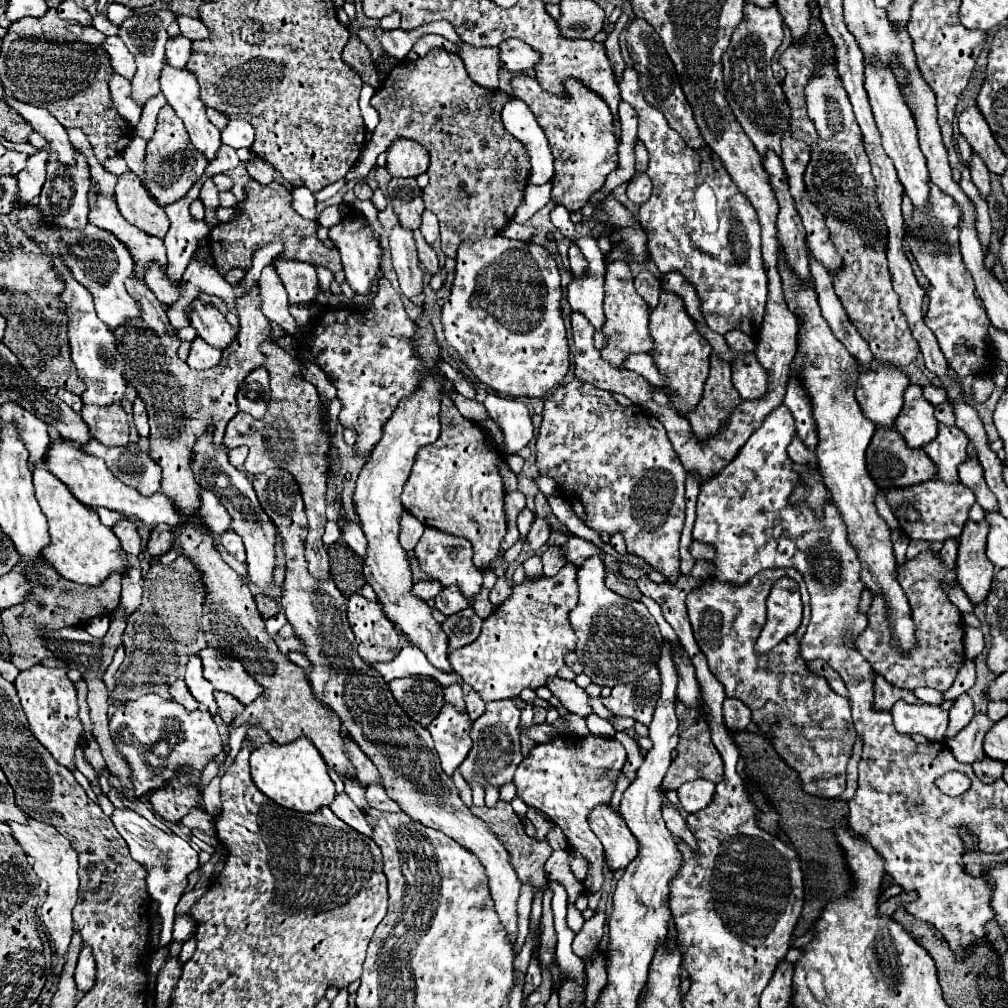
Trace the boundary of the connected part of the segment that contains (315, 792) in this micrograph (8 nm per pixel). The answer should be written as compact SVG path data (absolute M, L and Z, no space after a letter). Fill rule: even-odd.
M297 738L285 746L277 742L261 744L253 750L249 762L255 786L285 808L297 812L315 812L321 806L329 806L335 798L335 784L329 778L329 768L309 738Z

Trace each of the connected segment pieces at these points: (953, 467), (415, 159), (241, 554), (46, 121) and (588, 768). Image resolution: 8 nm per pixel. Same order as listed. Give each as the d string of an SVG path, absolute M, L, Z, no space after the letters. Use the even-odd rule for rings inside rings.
M945 424L939 426L937 438L923 446L927 456L937 466L937 476L935 476L937 480L949 482L949 484L959 482L957 468L967 458L967 444L969 444L969 438L957 426L945 426Z
M397 138L393 146L387 148L387 170L391 176L397 178L409 178L419 176L429 166L429 154L427 150L409 140L409 138Z
M227 530L227 532L221 536L221 544L225 546L225 550L227 550L233 558L237 558L239 562L245 562L245 546L243 546L241 536L239 536L237 532Z
M5 96L5 100L11 108L15 108L35 128L35 132L39 132L49 142L49 146L59 154L59 160L65 166L73 166L77 150L69 142L69 134L67 134L65 126L61 126L45 108L37 108L37 106L19 102L13 96L9 96L9 98Z
M585 736L581 744L567 742L567 738L553 738L547 744L537 744L529 756L517 766L513 784L517 786L517 796L527 804L543 810L549 820L559 824L565 832L565 838L571 848L577 848L585 858L589 858L591 868L585 878L585 892L597 892L603 884L603 846L599 838L589 828L587 816L597 804L605 804L611 800L615 790L613 774L605 774L607 770L619 772L625 764L625 748L615 738L599 738L599 736Z

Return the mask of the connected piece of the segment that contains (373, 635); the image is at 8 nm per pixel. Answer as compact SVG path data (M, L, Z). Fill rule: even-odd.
M351 594L347 618L365 662L389 662L401 648L401 636L393 622L385 618L379 602L367 600L363 594Z

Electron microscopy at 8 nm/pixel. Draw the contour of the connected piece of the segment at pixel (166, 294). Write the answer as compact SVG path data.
M157 262L149 264L149 268L145 272L145 282L155 292L155 296L161 298L163 304L173 304L181 298L181 290L183 290L181 282L171 280L167 274L167 268Z

